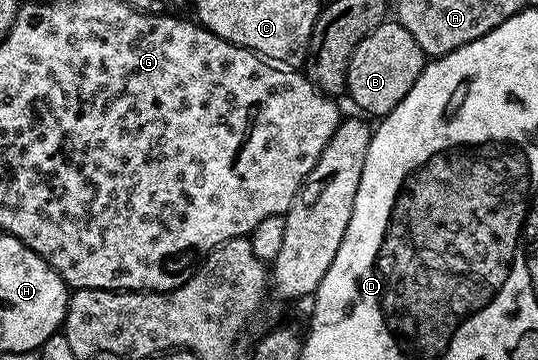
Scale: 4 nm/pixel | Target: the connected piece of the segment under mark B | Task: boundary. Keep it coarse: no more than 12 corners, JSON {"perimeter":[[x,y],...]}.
{"perimeter":[[397,20],[368,31],[345,93],[385,116],[412,92],[428,56]]}

